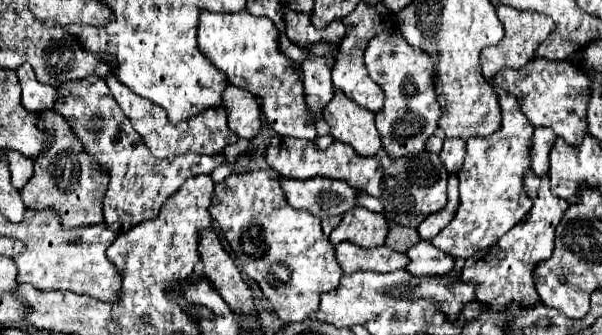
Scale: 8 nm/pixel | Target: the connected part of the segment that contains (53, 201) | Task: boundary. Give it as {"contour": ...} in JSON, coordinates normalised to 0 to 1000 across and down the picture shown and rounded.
{"contour":[[[88,331],[68,337],[65,373],[71,385],[81,385],[88,397],[88,433],[81,451],[68,457],[58,481],[58,516],[35,564],[35,594],[45,612],[45,624],[68,630],[68,624],[91,624],[101,648],[105,684],[121,678],[141,678],[141,672],[161,672],[171,660],[168,648],[168,600],[174,588],[174,564],[181,552],[181,528],[174,528],[154,481],[148,487],[148,463],[138,457],[135,421],[115,397],[115,373],[108,373],[108,355],[95,349]]]}

